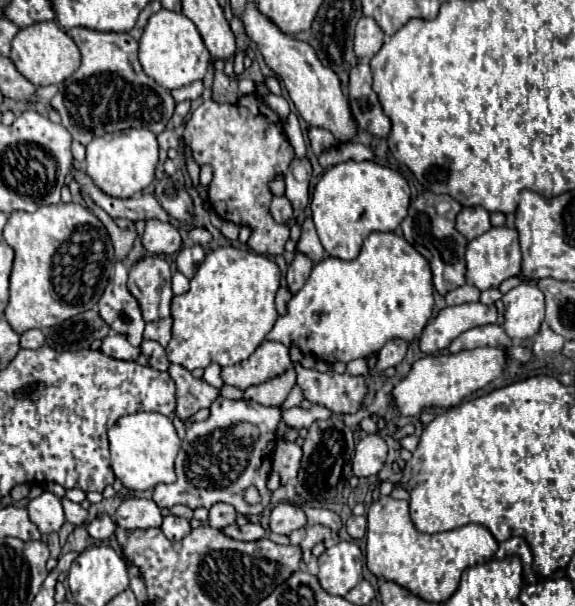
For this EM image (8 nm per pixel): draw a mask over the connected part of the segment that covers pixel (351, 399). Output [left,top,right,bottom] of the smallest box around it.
[294,362,368,414]

